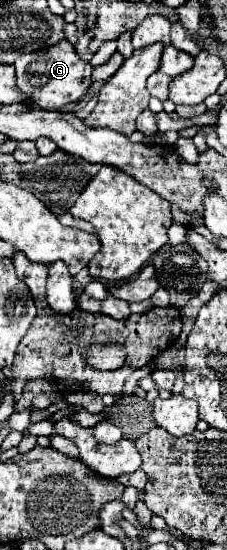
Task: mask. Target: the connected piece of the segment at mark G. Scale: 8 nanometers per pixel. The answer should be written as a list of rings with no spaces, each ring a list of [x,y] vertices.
[[[64,40],[56,46],[50,48],[42,48],[36,52],[28,52],[22,54],[16,62],[16,78],[18,78],[18,88],[40,108],[48,108],[48,110],[60,110],[66,104],[78,102],[86,90],[90,88],[90,74],[92,74],[92,66],[86,60],[80,60],[80,56],[76,56],[76,50]]]

